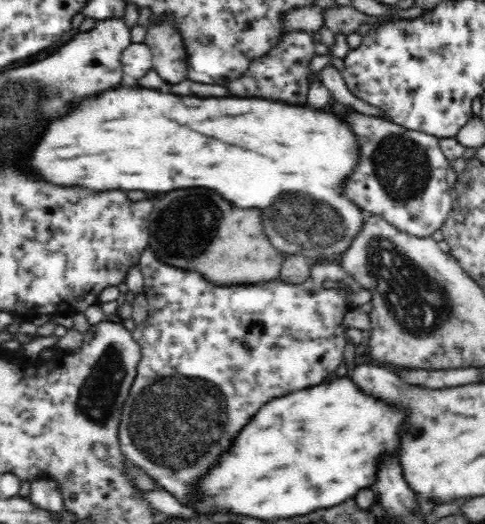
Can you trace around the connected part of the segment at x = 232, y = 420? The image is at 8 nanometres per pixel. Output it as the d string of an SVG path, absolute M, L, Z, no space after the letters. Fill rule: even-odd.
M147 247L141 254L140 266L144 279L143 293L147 300L149 314L143 323L131 330L133 338L136 339L137 344L141 347L141 360L137 365L135 382L131 386L131 394L129 394L129 398L127 398L125 406L123 406L123 414L121 414L118 434L120 449L127 460L142 468L159 488L163 488L173 494L182 505L187 505L187 502L191 500L189 504L193 506L196 496L191 494L191 490L195 488L195 480L201 474L205 474L211 466L215 466L219 454L223 454L233 444L233 438L253 418L251 414L257 414L263 404L267 404L267 402L271 402L271 400L279 398L279 396L287 396L293 390L303 390L303 388L321 384L319 380L325 380L341 364L343 350L347 342L345 332L349 329L344 326L343 319L347 312L357 308L357 306L348 304L348 300L346 300L348 296L346 294L359 292L361 287L357 285L357 281L351 277L351 274L343 271L339 260L312 262L309 279L299 285L273 280L273 282L267 282L267 284L229 286L229 288L213 286L207 280L203 280L197 272L187 272L187 270L179 270L179 268L173 268L173 266L167 266L167 264L163 264L161 260L157 259L153 250ZM330 282L335 283L335 285L340 284L340 288L329 286ZM243 340L251 340L251 346L249 346L251 350L245 350L241 346Z

